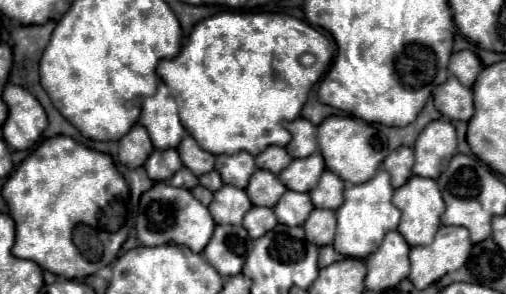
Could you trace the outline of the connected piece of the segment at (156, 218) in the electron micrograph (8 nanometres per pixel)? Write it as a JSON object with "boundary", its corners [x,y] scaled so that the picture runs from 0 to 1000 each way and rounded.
{"boundary":[[[310,619],[302,626],[298,646],[291,646],[279,667],[275,735],[271,735],[271,810],[283,837],[318,837],[342,823],[370,837],[393,864],[417,816],[421,776],[425,755],[413,735],[413,714],[393,680],[385,680],[370,639],[346,639],[338,626]]]}

